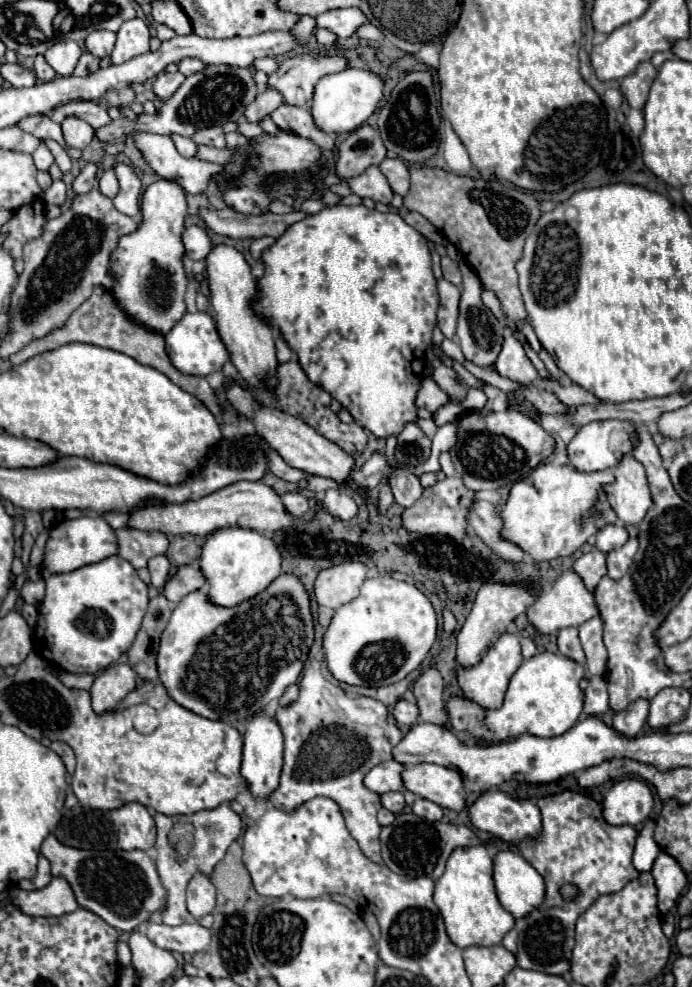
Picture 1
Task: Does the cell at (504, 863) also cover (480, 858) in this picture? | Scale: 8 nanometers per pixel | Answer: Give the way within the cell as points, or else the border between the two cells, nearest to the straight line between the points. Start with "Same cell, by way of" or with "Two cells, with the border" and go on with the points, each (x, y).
Two cells, with the border (494, 853), (493, 878), (497, 896), (502, 907), (515, 920)

